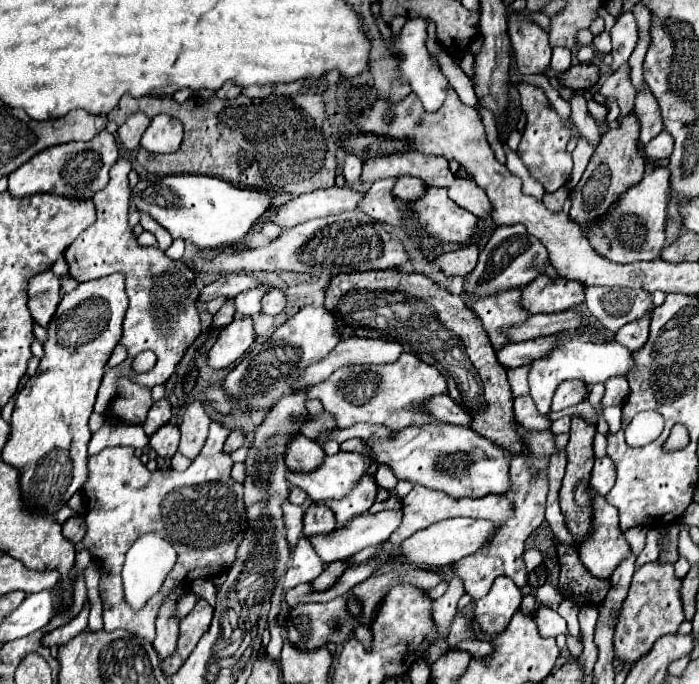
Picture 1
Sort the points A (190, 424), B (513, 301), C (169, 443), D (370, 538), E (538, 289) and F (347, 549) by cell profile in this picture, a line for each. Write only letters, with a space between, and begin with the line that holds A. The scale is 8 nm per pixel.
A
B
C
D F
E

